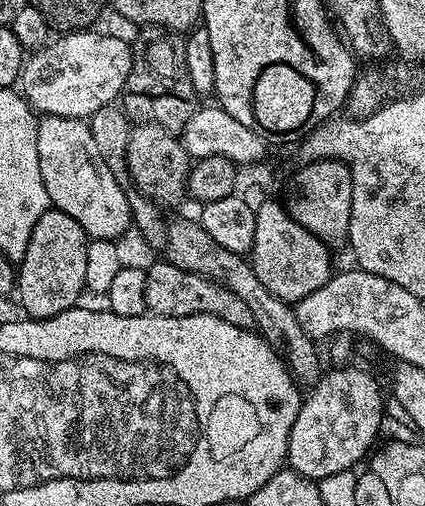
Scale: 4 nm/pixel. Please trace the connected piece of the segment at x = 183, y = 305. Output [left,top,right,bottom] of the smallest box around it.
[145,261,255,327]

